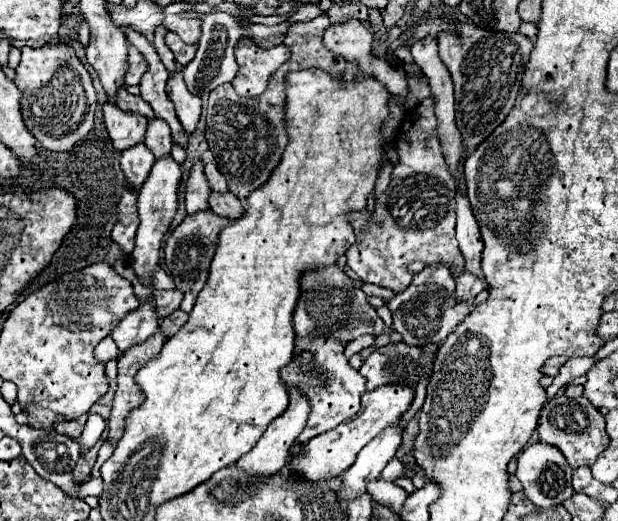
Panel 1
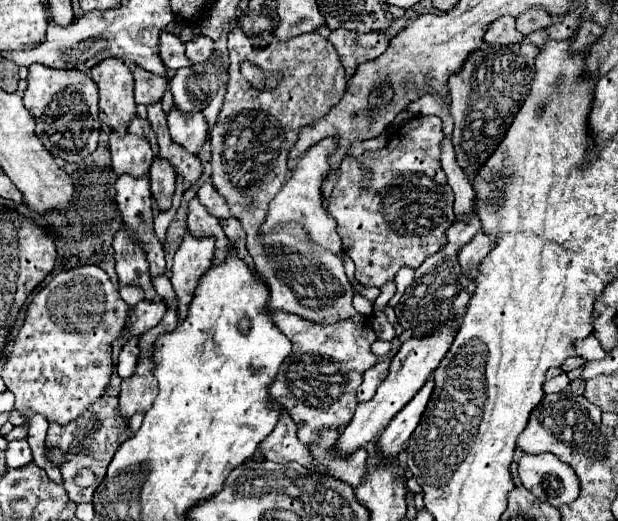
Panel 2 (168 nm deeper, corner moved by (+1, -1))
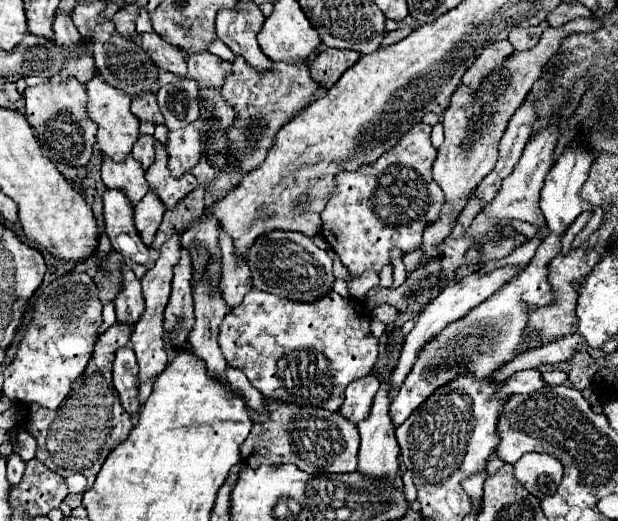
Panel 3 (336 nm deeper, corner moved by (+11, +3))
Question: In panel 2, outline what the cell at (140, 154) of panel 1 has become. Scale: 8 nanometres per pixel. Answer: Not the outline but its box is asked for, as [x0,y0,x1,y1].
[115,176,165,276]

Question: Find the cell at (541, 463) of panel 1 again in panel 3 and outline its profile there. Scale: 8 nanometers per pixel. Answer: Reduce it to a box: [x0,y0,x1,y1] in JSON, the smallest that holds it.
[513,454,563,500]

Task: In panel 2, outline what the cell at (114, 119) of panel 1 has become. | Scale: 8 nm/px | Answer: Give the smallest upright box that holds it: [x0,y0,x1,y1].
[109,132,153,176]

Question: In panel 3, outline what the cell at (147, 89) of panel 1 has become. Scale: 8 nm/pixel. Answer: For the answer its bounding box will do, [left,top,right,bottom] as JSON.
[145,142,197,208]

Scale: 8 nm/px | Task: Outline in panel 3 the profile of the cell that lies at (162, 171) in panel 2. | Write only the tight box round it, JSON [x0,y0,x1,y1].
[135,190,165,244]

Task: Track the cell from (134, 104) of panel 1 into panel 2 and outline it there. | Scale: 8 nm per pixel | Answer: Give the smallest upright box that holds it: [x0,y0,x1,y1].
[129,116,159,156]

